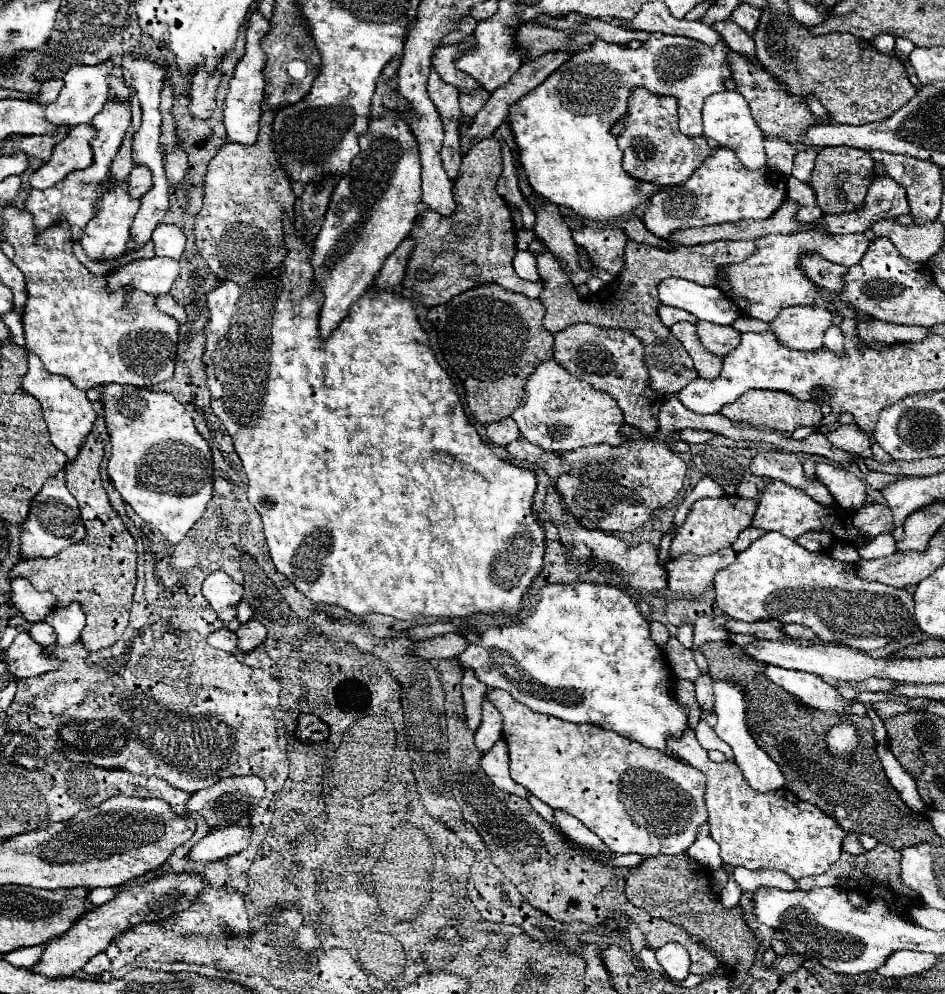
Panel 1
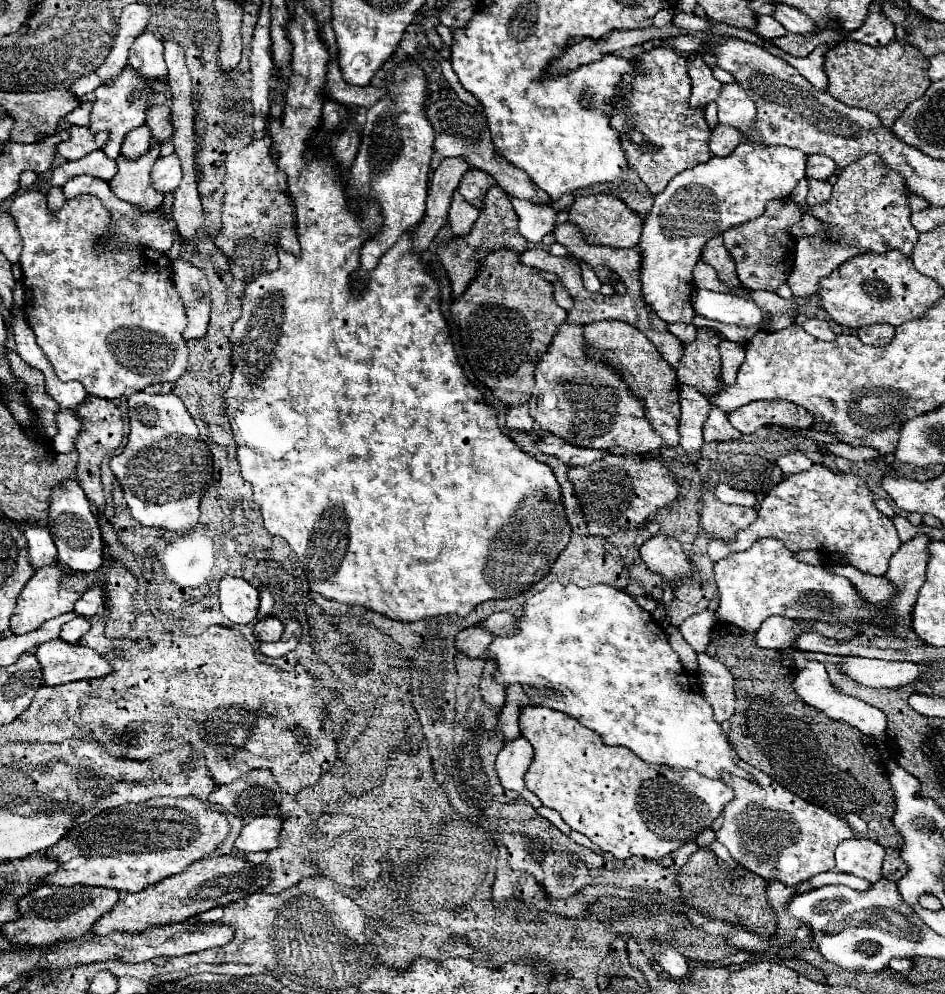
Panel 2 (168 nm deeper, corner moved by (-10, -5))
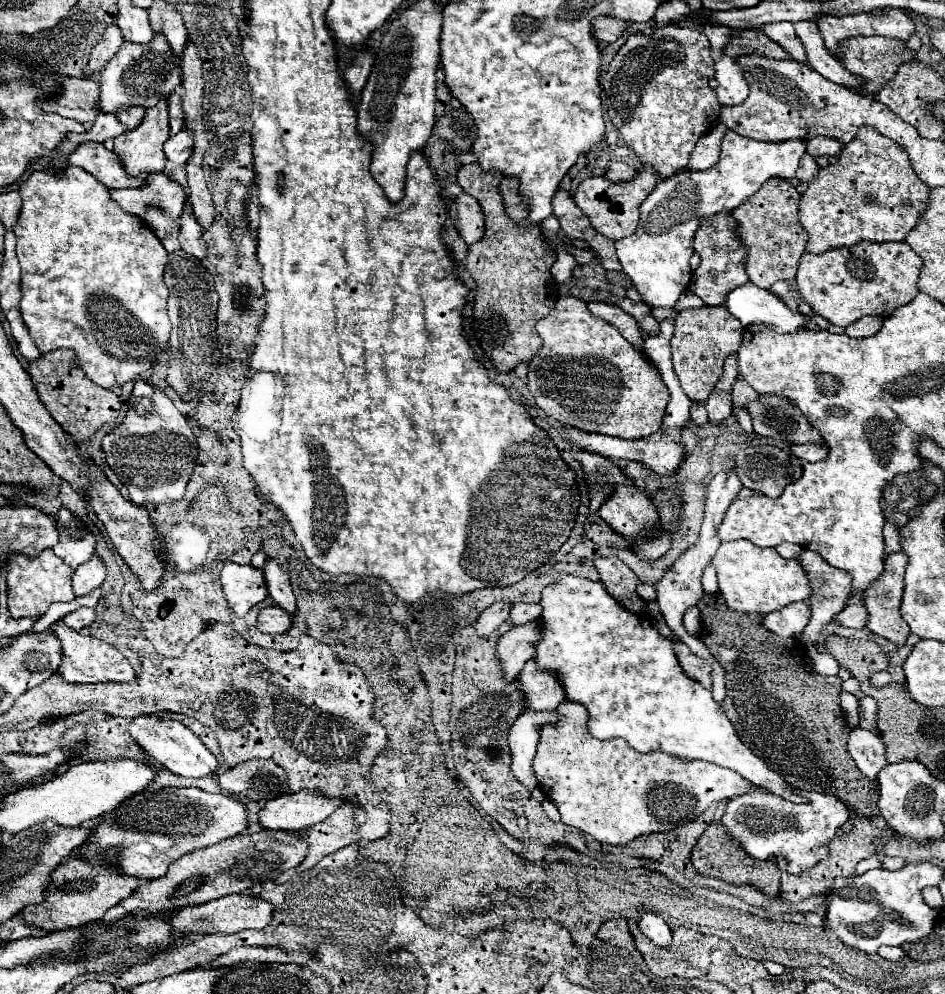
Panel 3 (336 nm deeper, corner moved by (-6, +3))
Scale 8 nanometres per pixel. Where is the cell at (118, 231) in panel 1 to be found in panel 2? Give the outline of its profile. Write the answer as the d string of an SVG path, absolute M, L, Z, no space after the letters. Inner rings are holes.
M154 142L150 150L134 160L126 160L122 154L116 158L118 174L110 180L112 192L126 202L132 202L140 210L156 210L164 200L164 192L158 192L150 180L150 168L160 156L160 142Z

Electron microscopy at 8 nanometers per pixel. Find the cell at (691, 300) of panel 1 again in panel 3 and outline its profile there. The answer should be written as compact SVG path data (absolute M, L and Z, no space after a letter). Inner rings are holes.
M752 282L728 292L724 306L742 322L742 326L764 324L778 334L806 328L802 314L792 312L778 296L754 286Z

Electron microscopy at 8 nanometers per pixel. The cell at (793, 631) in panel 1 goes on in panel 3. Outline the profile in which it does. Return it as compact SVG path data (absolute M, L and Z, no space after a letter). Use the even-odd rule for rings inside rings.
M848 604L840 614L834 616L834 622L846 628L864 628L866 626L866 608L862 604Z

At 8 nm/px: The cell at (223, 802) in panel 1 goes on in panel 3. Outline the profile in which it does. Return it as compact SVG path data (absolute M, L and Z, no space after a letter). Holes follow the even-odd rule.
M246 760L218 774L218 784L228 794L242 794L254 802L288 794L286 772L272 760Z

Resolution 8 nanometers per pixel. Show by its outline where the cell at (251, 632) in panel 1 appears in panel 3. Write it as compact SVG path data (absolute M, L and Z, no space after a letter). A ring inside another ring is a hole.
M270 606L258 614L256 628L264 634L284 634L290 628L290 624L292 624L292 618L286 612L282 612L282 608Z

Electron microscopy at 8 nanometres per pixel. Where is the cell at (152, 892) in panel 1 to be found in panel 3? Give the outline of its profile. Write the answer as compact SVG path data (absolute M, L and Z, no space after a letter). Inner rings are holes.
M258 832L258 834L238 834L234 838L222 840L216 846L208 846L202 850L194 850L182 858L178 858L174 864L170 864L168 872L158 878L150 880L146 884L140 884L134 894L124 898L120 906L126 910L126 914L138 914L138 912L164 912L164 910L176 910L184 906L198 906L228 894L242 894L252 886L264 884L268 880L276 880L282 872L298 866L306 856L306 844L298 840L296 832ZM190 878L200 878L200 884L184 894L174 896L174 892Z

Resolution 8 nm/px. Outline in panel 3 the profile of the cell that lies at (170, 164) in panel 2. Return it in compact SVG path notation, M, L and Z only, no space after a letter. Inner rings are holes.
M186 130L170 136L164 144L164 156L172 168L180 168L186 164L186 156L190 156L190 134Z

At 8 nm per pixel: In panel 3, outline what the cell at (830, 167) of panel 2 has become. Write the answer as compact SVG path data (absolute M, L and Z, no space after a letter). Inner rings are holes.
M818 136L814 140L808 140L806 148L808 148L806 152L810 152L810 156L820 158L820 156L836 156L842 150L842 144L838 144L838 140Z

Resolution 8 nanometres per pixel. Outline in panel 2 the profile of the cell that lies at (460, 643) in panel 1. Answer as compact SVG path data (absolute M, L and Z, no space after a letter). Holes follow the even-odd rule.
M476 624L458 634L456 648L466 652L470 658L482 658L492 640L494 640L494 634L490 630L486 630L484 626Z

